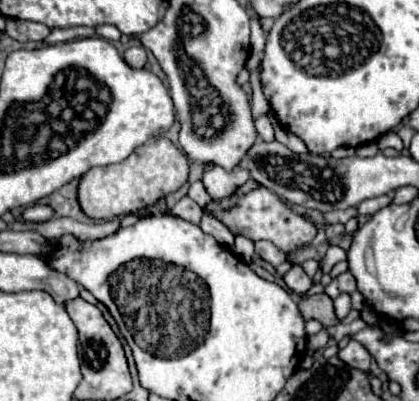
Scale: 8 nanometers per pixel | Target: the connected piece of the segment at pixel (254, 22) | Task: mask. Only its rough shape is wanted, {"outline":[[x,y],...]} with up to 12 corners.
{"outline":[[251,19],[251,49],[263,53],[265,33],[259,19]]}

